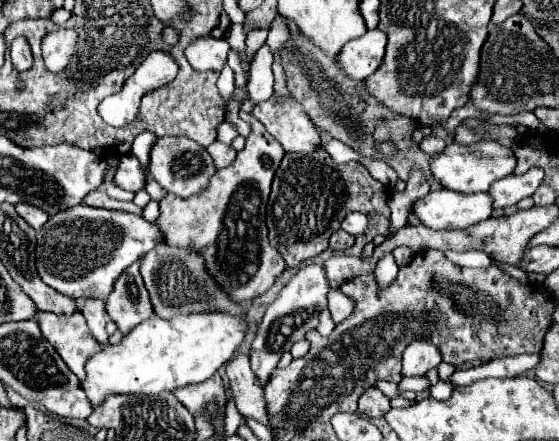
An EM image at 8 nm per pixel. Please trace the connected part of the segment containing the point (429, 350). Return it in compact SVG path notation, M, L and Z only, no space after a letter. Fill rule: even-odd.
M411 342L403 352L403 376L423 376L439 362L441 354L433 342Z

